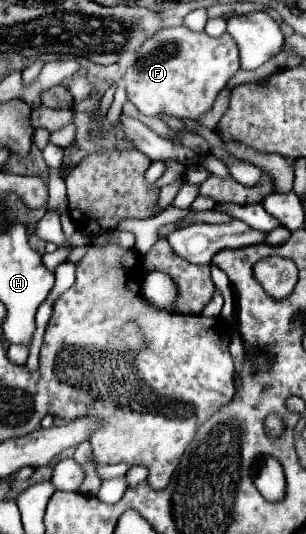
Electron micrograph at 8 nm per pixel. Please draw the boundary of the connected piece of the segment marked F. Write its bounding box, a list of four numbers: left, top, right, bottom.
[125,27,241,119]

